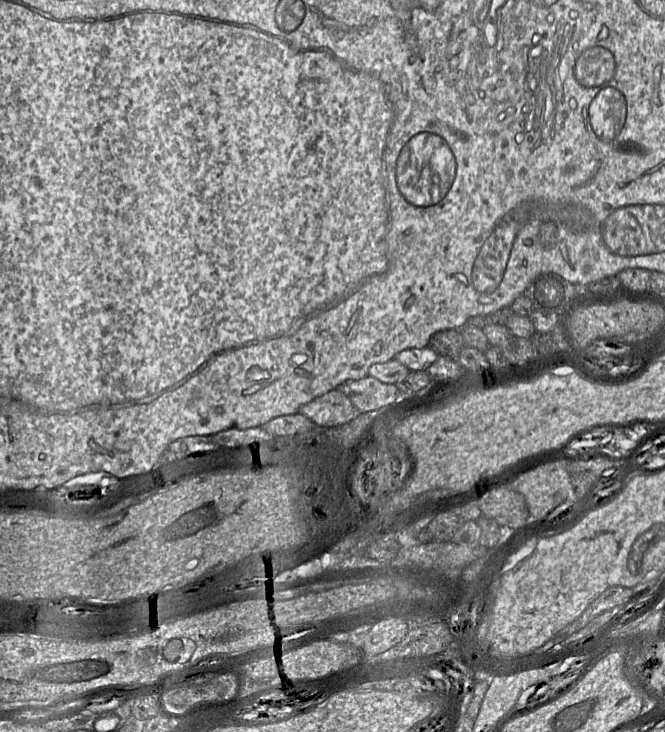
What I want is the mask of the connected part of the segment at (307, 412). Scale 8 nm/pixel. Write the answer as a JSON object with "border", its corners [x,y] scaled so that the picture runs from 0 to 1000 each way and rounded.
{"border":[[[508,531],[453,555],[448,564],[465,571],[480,585],[513,582],[541,566],[528,546]]]}

